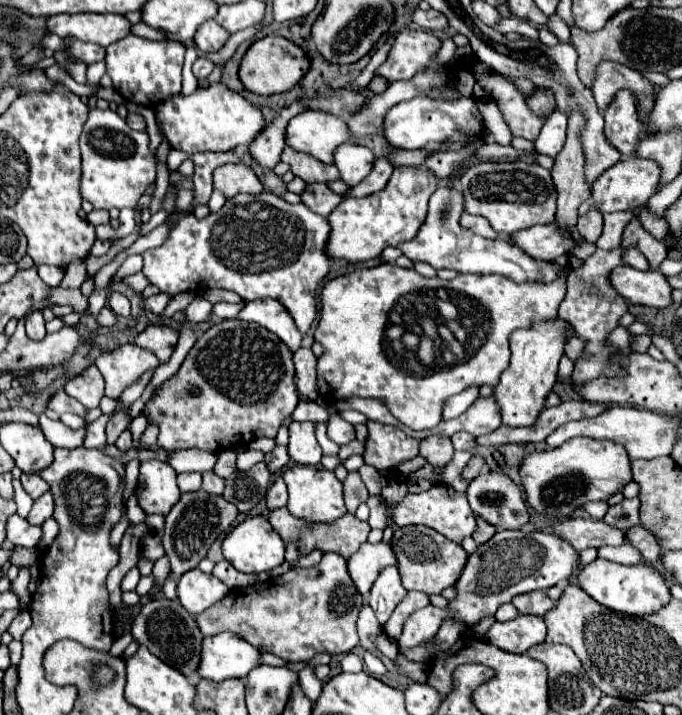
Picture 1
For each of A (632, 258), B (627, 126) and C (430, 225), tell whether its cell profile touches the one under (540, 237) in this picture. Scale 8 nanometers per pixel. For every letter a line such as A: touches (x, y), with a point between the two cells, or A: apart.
A: apart
B: apart
C: touches (529, 256)

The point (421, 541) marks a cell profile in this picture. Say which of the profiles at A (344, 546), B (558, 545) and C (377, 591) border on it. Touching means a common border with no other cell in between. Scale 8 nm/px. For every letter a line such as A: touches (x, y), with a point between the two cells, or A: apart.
A: apart
B: touches (462, 571)
C: touches (400, 578)

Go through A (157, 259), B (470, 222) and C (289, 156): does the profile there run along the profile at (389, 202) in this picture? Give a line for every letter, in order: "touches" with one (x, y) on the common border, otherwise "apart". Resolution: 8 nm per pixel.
A: touches (326, 241)
B: apart
C: apart

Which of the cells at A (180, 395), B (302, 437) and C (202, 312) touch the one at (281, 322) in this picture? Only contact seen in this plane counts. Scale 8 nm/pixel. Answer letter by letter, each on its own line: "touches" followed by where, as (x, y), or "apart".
A: touches (280, 339)
B: apart
C: apart

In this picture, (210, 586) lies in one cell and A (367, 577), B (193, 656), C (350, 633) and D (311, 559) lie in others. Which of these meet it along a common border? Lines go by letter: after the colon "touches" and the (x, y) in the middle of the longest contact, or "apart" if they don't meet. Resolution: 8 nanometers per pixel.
A: apart
B: touches (186, 608)
C: touches (214, 604)
D: apart

